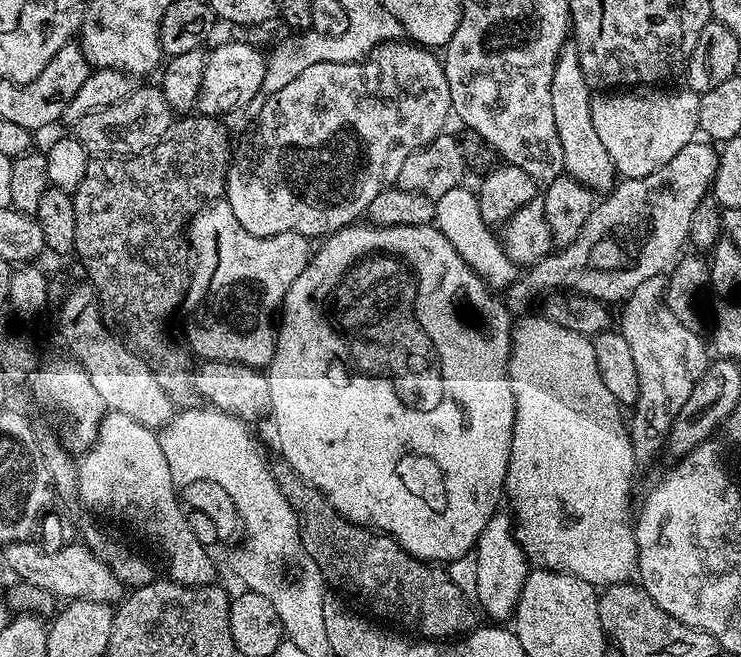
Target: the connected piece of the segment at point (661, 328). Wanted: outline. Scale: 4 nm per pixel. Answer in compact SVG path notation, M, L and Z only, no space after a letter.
M663 275L646 278L646 282L623 301L620 316L618 312L618 331L626 338L634 353L634 366L638 366L640 397L634 405L636 413L630 416L630 435L632 449L640 462L654 459L656 451L665 447L665 437L676 421L678 410L686 406L694 382L702 378L710 363L709 349L705 341L704 344L700 341L701 333L691 332L674 318L670 306L664 301L665 287Z

